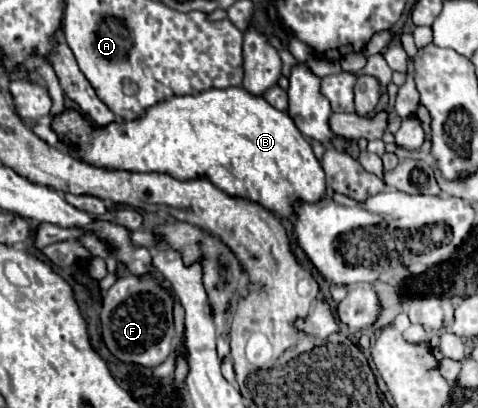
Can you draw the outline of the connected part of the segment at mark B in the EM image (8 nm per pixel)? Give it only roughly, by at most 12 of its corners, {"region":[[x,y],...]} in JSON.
{"region":[[242,86],[50,128],[108,170],[208,178],[282,218],[324,170],[290,116]]}

